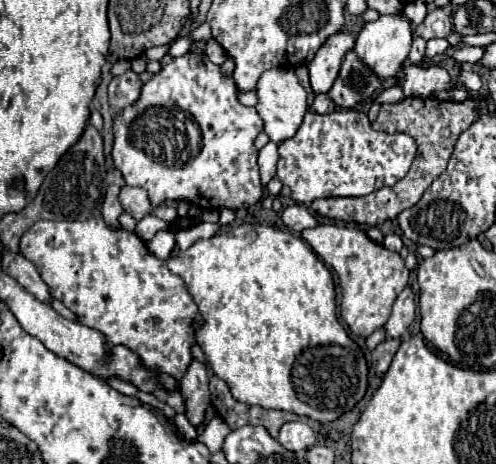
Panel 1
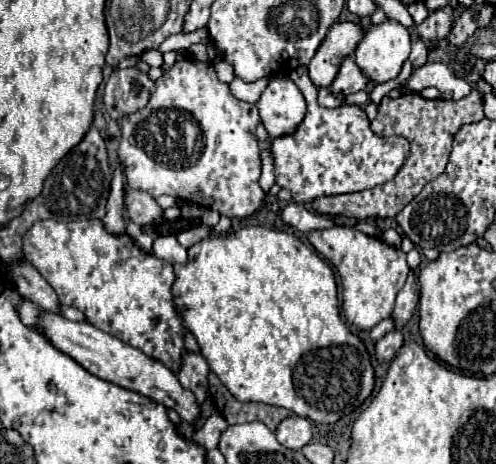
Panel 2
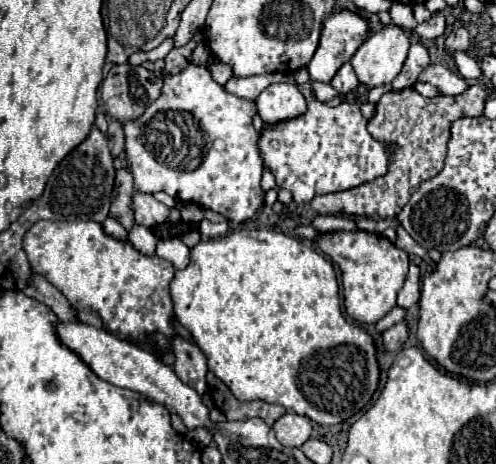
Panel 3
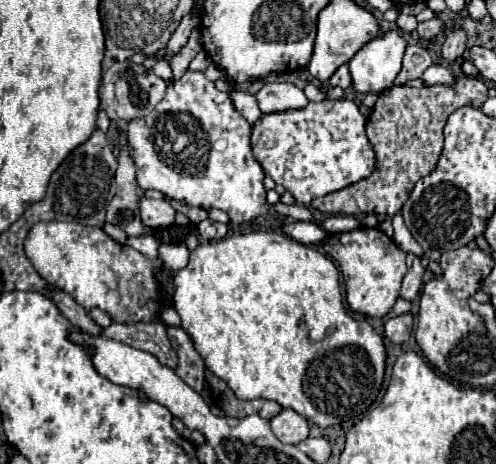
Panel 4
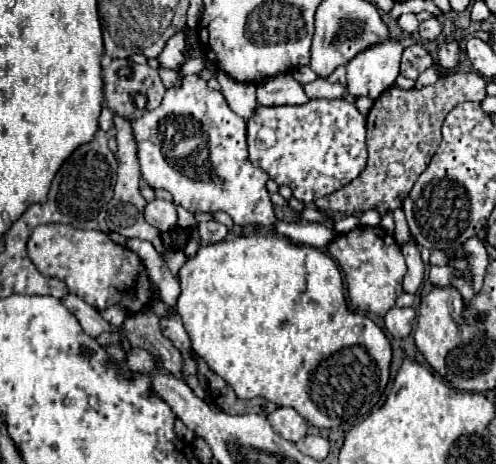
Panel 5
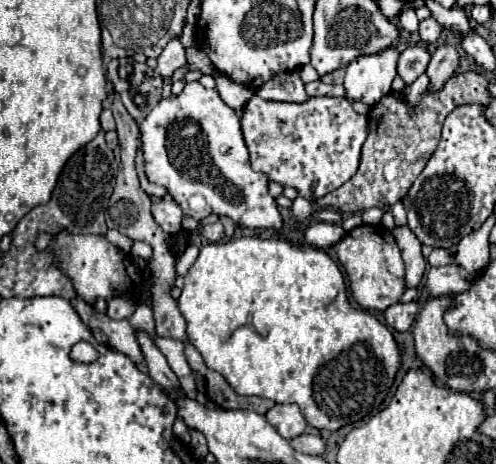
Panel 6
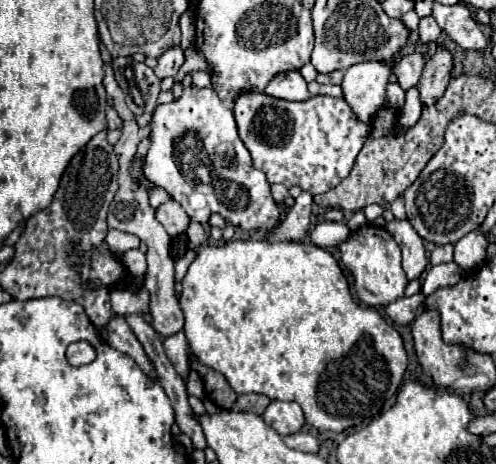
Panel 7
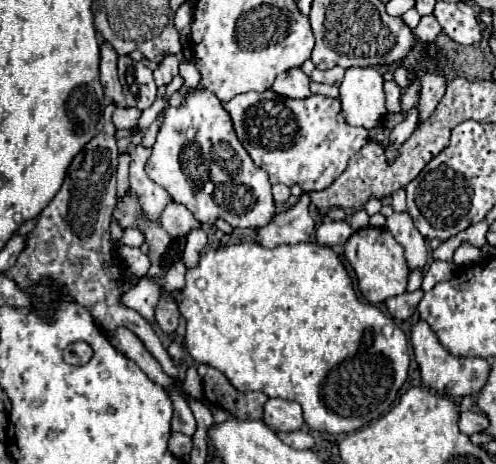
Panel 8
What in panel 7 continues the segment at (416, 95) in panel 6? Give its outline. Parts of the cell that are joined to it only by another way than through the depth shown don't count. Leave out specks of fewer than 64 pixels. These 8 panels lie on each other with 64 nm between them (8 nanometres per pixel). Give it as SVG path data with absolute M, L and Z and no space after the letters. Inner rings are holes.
M414 86L406 92L406 104L404 104L402 114L400 114L400 132L408 130L412 124L416 124L416 120L420 118L420 112L422 112L420 94L418 94L418 88Z

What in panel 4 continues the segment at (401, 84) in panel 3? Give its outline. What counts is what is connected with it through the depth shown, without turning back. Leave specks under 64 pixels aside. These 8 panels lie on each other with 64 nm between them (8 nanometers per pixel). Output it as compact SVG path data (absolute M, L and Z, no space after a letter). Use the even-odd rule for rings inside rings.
M414 44L414 46L408 46L406 48L406 54L404 54L404 60L402 60L402 70L396 78L398 84L404 84L406 80L414 80L414 78L420 78L422 72L432 64L432 58L428 54L426 48L420 48L420 44Z

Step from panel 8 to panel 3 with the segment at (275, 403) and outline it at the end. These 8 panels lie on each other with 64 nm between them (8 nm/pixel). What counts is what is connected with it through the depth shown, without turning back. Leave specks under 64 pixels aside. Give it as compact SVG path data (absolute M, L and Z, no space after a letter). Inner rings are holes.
M286 412L284 416L280 416L272 424L272 430L274 430L280 444L298 448L310 438L312 426L310 426L310 420L306 416L300 416L296 412Z

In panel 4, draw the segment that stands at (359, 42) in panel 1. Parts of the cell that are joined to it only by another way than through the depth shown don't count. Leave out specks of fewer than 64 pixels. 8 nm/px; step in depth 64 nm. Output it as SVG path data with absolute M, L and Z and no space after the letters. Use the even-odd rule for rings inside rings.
M396 30L382 34L360 48L348 62L352 90L360 94L380 94L390 88L400 72L404 50L406 40Z

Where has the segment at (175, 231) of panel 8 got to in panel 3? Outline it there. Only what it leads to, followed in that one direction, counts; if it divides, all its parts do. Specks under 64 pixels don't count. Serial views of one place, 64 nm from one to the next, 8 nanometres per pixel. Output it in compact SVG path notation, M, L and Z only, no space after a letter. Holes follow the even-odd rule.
M136 192L134 194L134 218L136 218L136 224L142 224L142 226L156 226L156 224L162 224L168 220L170 216L170 208L164 206L162 202L154 200L152 194L142 194L142 192Z

